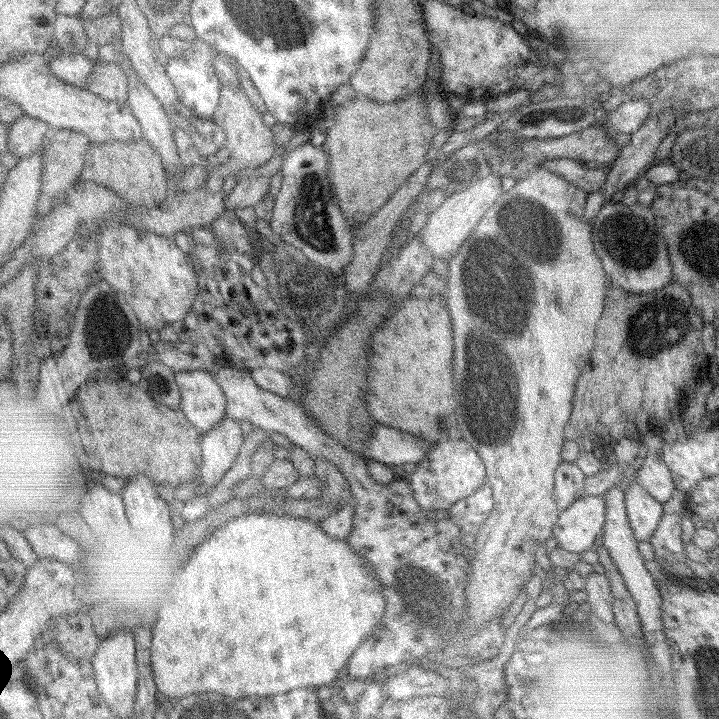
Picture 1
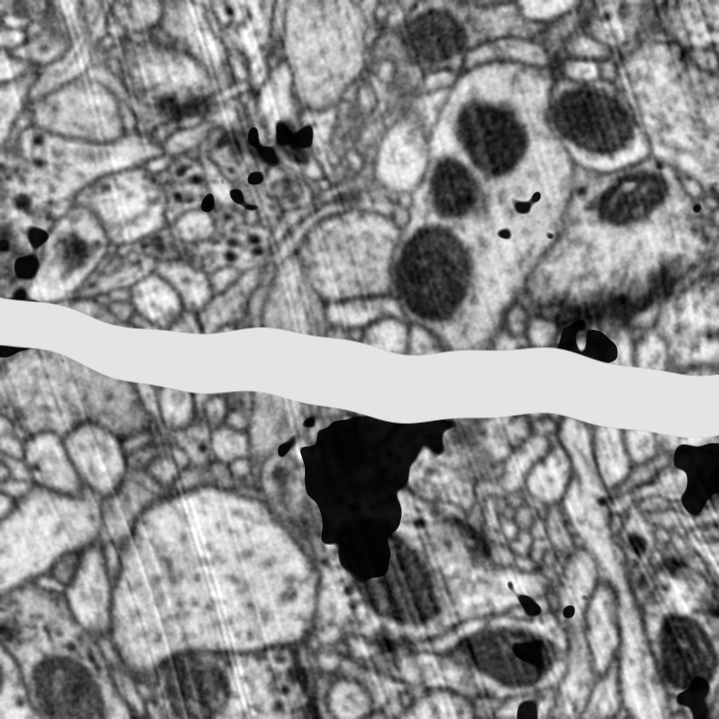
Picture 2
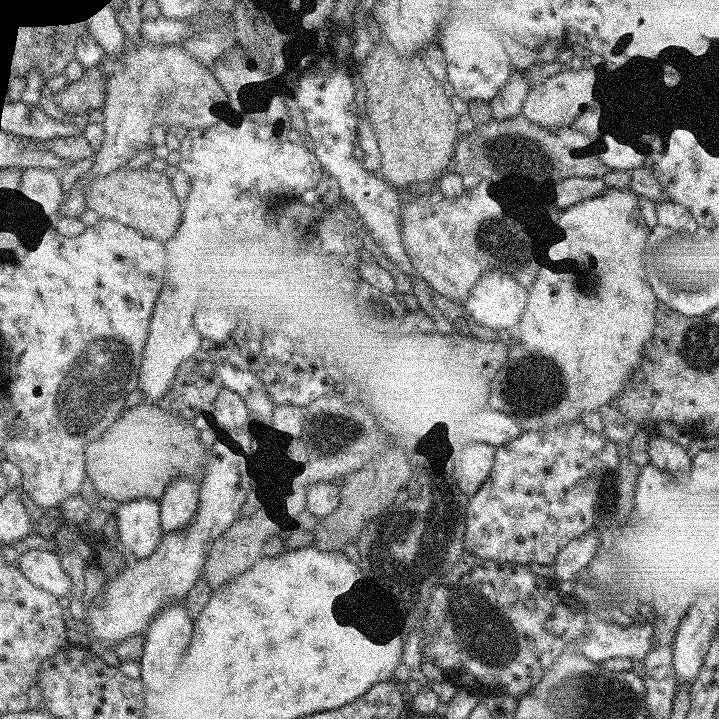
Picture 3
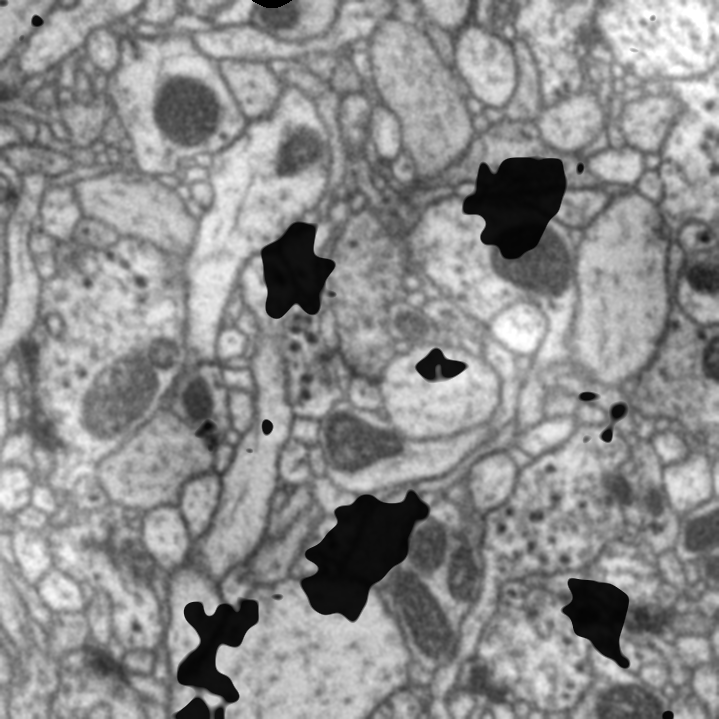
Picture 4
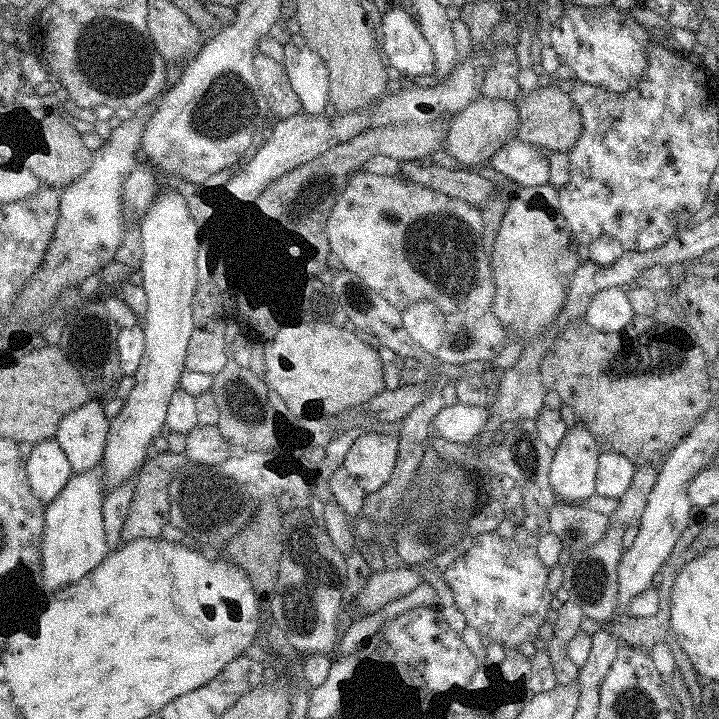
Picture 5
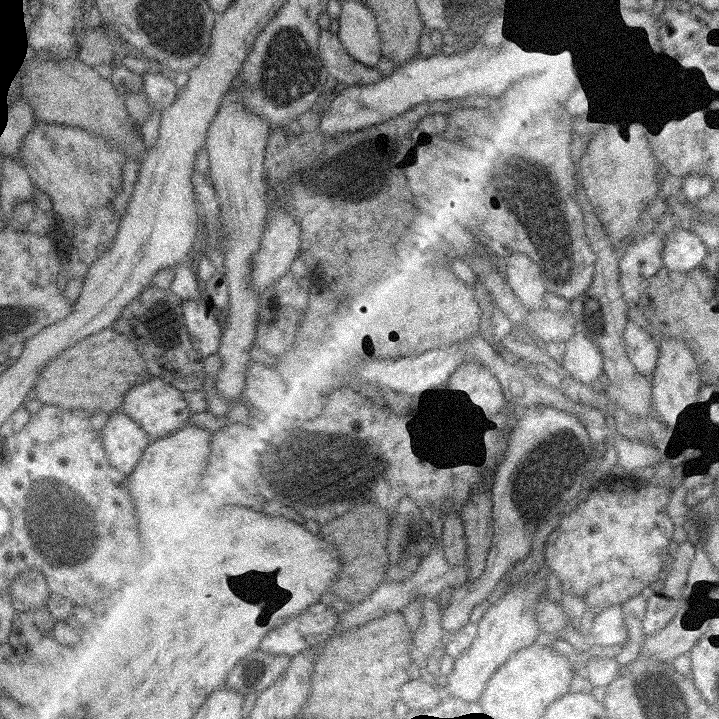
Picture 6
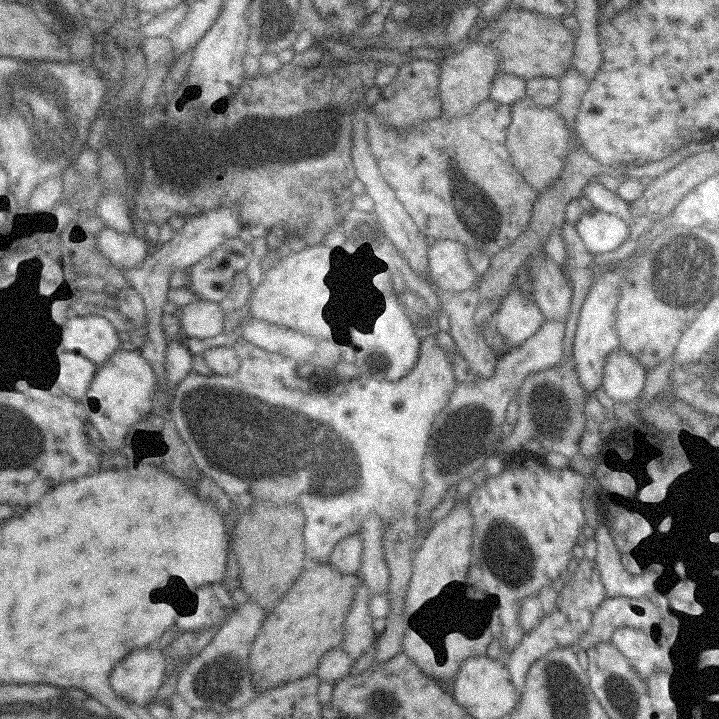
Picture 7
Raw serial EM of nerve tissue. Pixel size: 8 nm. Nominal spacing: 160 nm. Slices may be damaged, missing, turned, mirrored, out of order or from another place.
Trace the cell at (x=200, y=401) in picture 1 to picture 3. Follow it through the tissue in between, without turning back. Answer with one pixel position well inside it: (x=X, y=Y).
(x=232, y=412)

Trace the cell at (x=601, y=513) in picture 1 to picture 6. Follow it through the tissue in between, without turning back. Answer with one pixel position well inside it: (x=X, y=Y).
(x=675, y=388)

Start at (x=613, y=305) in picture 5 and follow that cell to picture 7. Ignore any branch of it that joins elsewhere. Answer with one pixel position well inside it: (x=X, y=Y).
(x=601, y=232)

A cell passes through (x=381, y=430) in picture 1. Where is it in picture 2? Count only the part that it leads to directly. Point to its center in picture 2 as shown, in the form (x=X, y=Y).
(x=356, y=314)

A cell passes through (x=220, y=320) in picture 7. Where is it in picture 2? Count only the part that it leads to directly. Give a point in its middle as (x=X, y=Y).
(x=178, y=400)

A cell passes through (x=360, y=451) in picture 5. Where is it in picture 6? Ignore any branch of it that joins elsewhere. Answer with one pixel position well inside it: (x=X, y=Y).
(x=471, y=388)

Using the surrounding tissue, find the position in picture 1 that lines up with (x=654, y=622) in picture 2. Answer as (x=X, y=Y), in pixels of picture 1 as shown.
(x=684, y=654)

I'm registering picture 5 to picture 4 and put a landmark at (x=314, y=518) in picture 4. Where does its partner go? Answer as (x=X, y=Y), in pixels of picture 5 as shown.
(x=195, y=477)

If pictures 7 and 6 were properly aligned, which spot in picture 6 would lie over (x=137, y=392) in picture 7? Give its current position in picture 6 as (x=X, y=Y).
(x=197, y=459)

